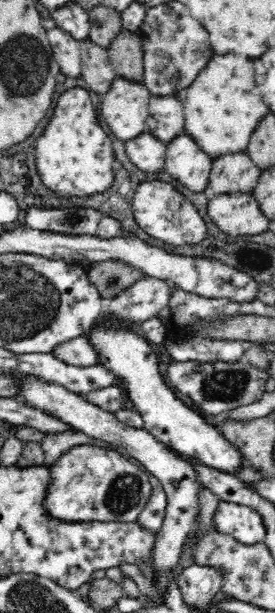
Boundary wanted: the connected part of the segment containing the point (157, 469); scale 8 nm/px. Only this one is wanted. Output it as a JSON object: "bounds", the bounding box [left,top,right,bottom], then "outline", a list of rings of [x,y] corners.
{"bounds":[16,375,206,573],"outline":[[[21,375],[22,393],[16,398],[23,404],[33,406],[38,410],[50,412],[64,424],[79,430],[93,439],[116,444],[124,447],[132,458],[142,463],[145,470],[160,480],[160,485],[166,494],[163,525],[156,535],[156,544],[153,549],[153,565],[160,573],[166,573],[170,567],[178,563],[178,556],[182,545],[188,541],[197,528],[199,493],[206,487],[201,483],[194,470],[194,464],[184,460],[178,453],[172,451],[166,444],[157,441],[148,431],[132,428],[120,422],[111,412],[98,409],[96,405],[87,403],[81,394],[70,392],[63,385],[45,382],[39,377]]]}

